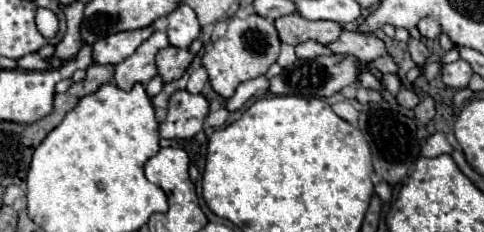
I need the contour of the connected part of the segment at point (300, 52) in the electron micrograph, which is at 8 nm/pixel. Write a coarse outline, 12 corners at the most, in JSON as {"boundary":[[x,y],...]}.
{"boundary":[[304,41],[296,47],[300,59],[332,55],[318,41]]}

